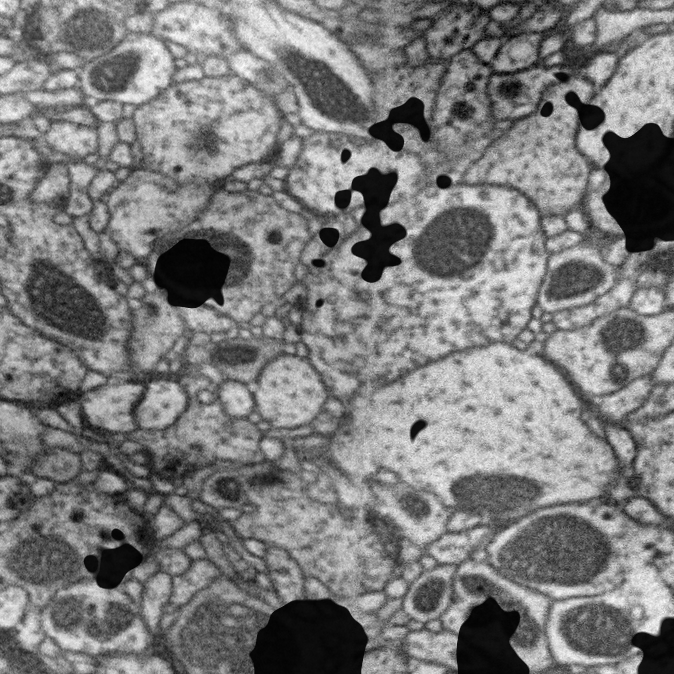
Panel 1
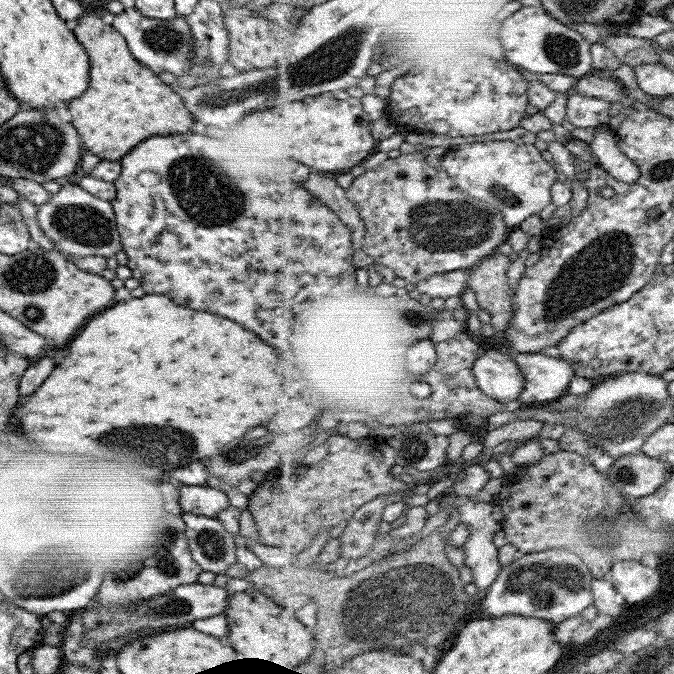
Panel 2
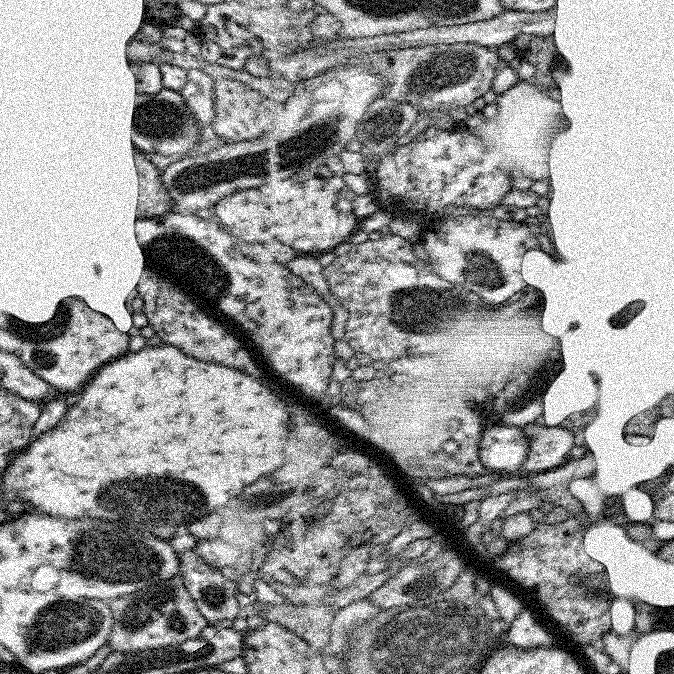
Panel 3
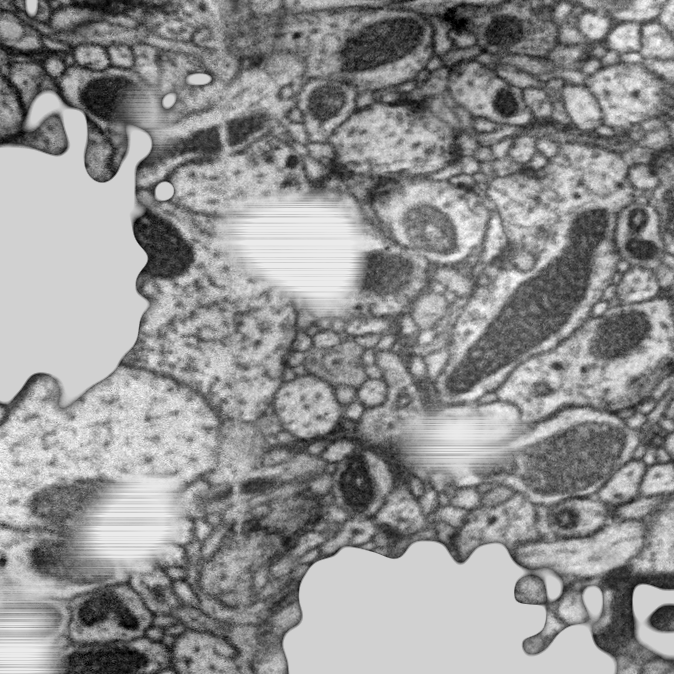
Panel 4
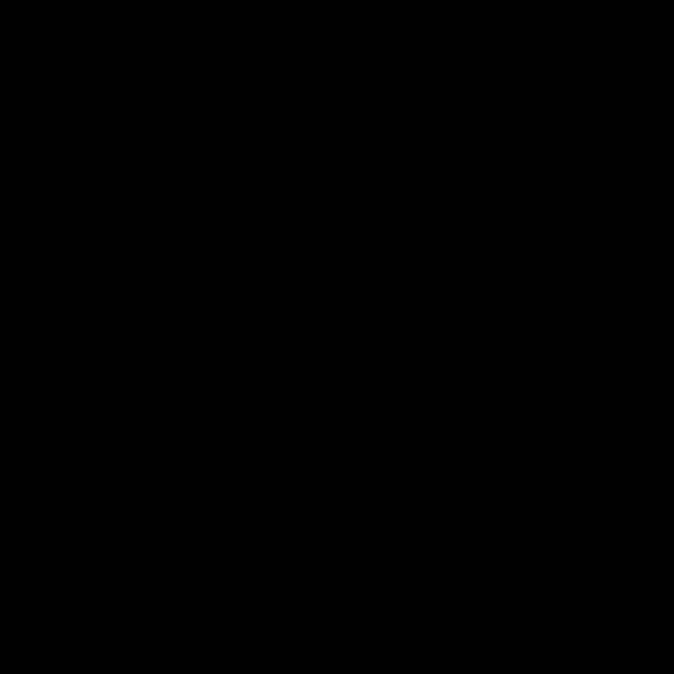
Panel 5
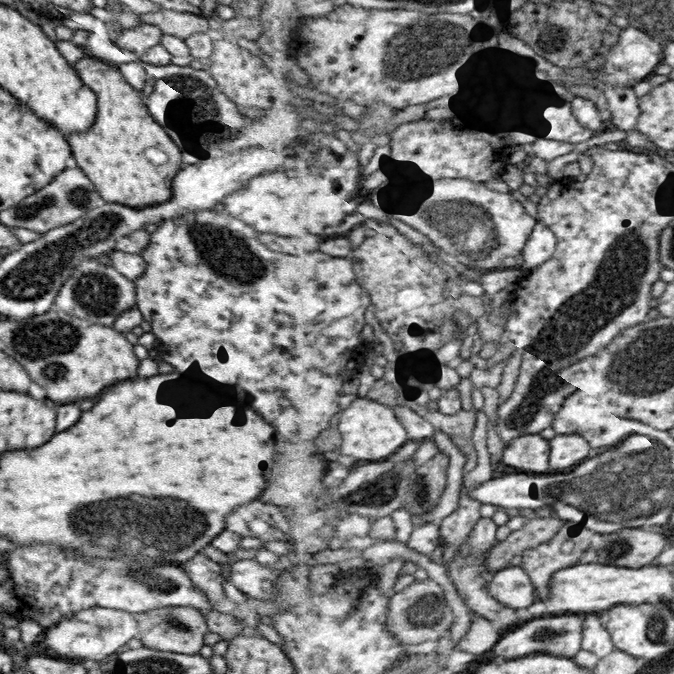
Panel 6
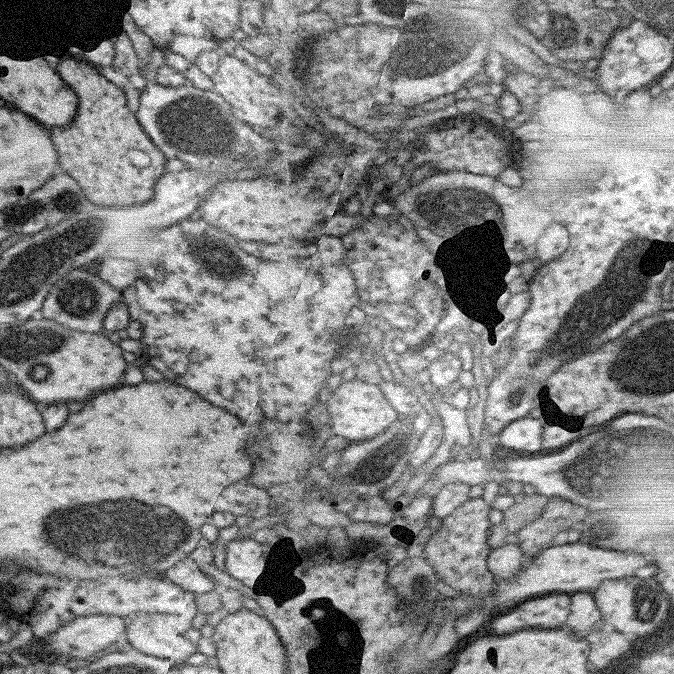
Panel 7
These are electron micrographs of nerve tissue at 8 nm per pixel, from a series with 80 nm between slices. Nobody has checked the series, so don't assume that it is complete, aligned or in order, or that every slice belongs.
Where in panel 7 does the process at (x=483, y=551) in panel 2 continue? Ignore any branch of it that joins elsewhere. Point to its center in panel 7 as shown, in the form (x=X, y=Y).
(x=507, y=563)

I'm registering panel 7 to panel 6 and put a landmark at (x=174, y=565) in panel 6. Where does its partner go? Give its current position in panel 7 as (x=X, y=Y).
(x=158, y=569)

